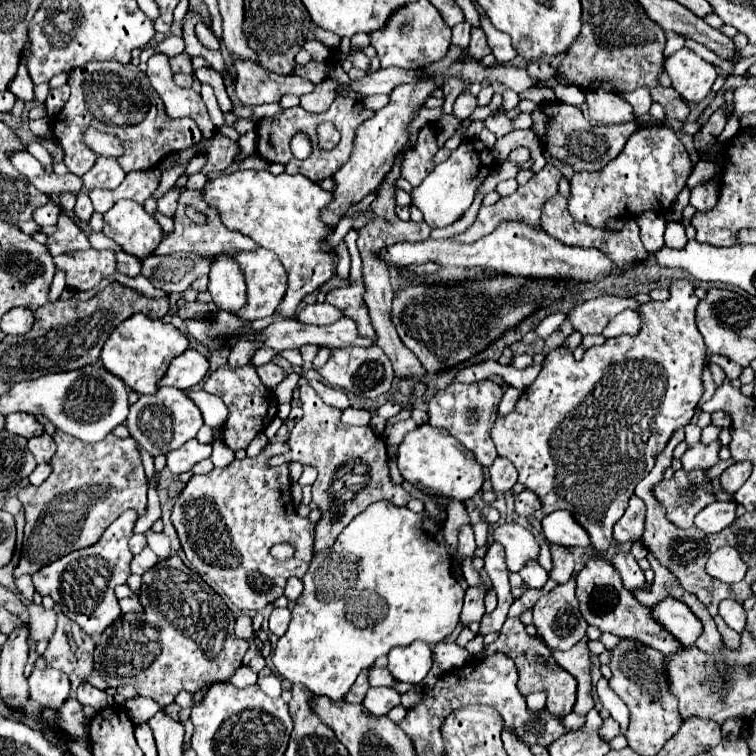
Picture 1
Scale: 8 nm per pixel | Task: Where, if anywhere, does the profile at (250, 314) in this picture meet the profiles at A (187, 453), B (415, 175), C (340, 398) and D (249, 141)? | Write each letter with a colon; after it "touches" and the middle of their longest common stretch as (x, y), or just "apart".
A: apart
B: apart
C: apart
D: apart

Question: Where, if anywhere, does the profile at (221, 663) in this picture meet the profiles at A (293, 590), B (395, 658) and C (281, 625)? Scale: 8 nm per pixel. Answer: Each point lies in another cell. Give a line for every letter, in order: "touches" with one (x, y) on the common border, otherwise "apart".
A: apart
B: apart
C: apart

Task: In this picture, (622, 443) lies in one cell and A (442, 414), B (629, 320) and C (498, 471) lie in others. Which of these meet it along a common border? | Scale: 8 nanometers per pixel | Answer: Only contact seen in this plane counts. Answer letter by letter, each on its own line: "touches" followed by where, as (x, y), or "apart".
A: touches (492, 438)
B: touches (628, 334)
C: touches (512, 463)

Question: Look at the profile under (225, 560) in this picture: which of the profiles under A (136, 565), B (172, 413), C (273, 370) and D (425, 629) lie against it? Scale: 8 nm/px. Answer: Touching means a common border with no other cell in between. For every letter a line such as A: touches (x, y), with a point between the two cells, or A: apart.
A: apart
B: apart
C: apart
D: touches (308, 566)

